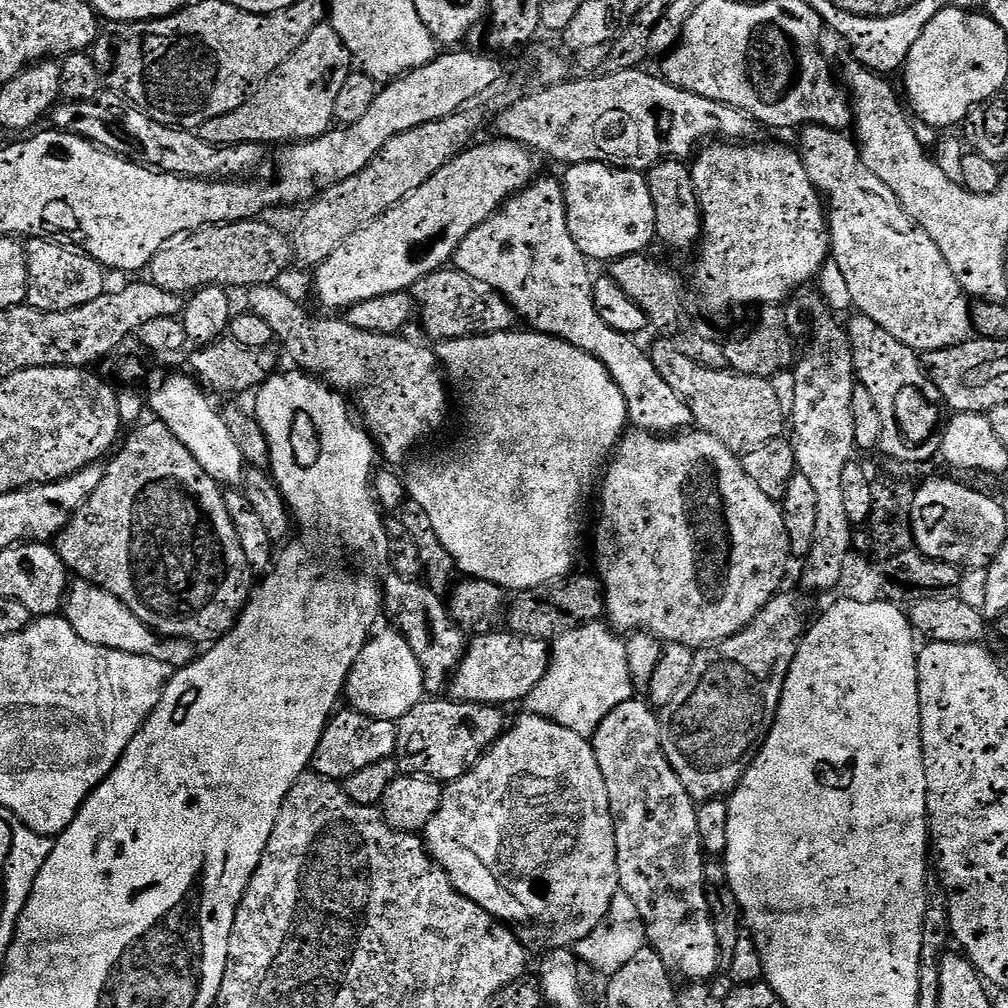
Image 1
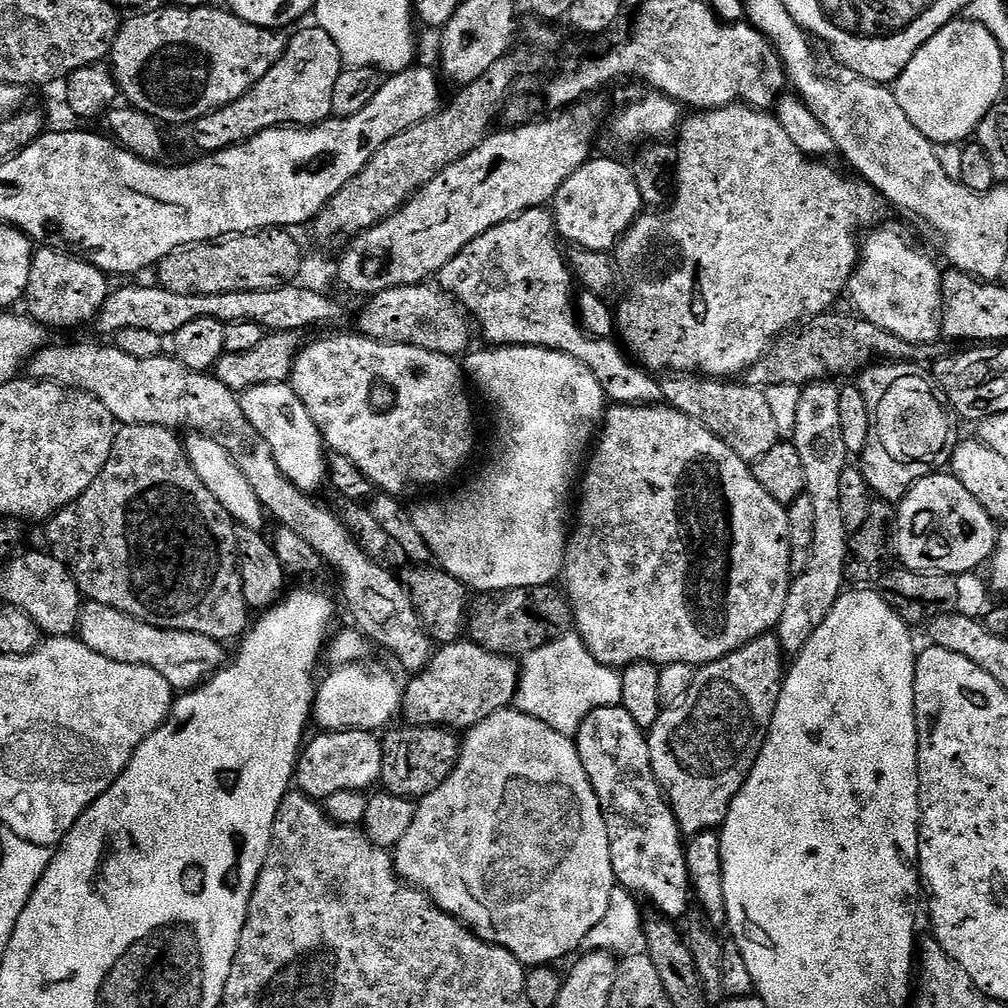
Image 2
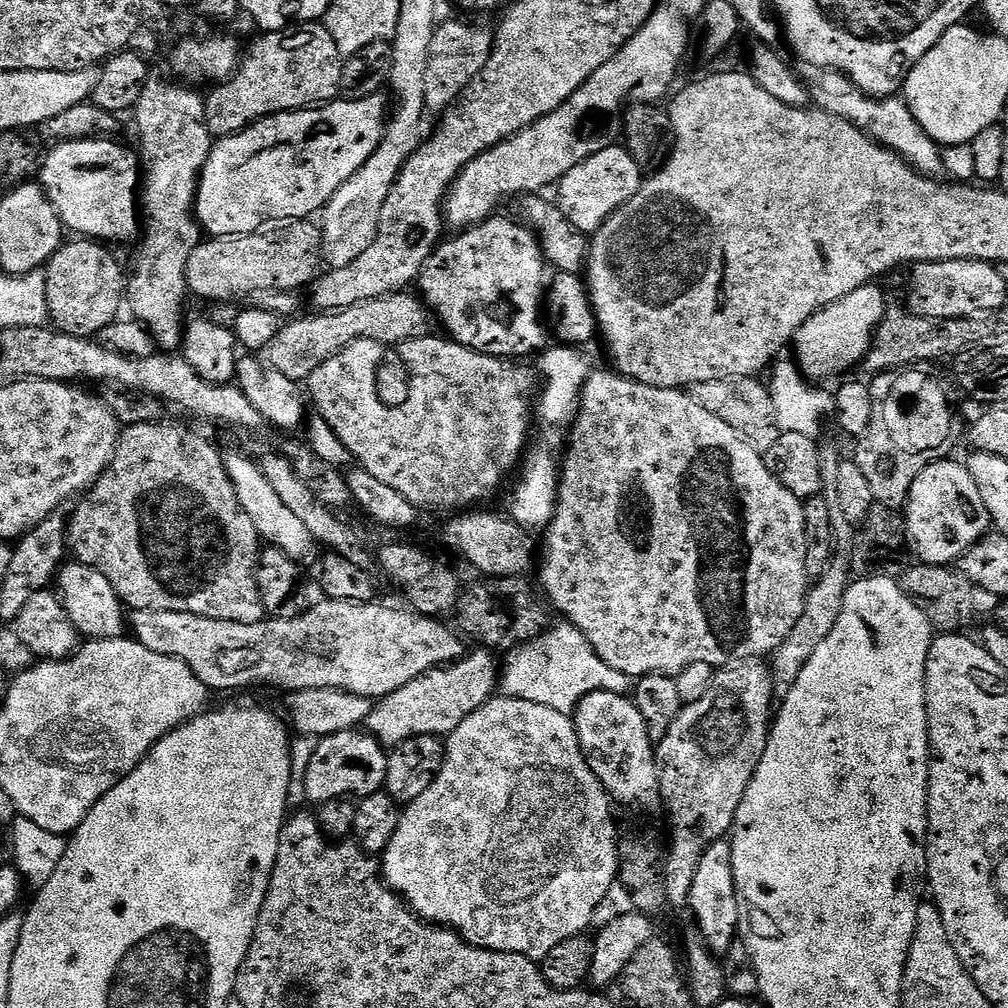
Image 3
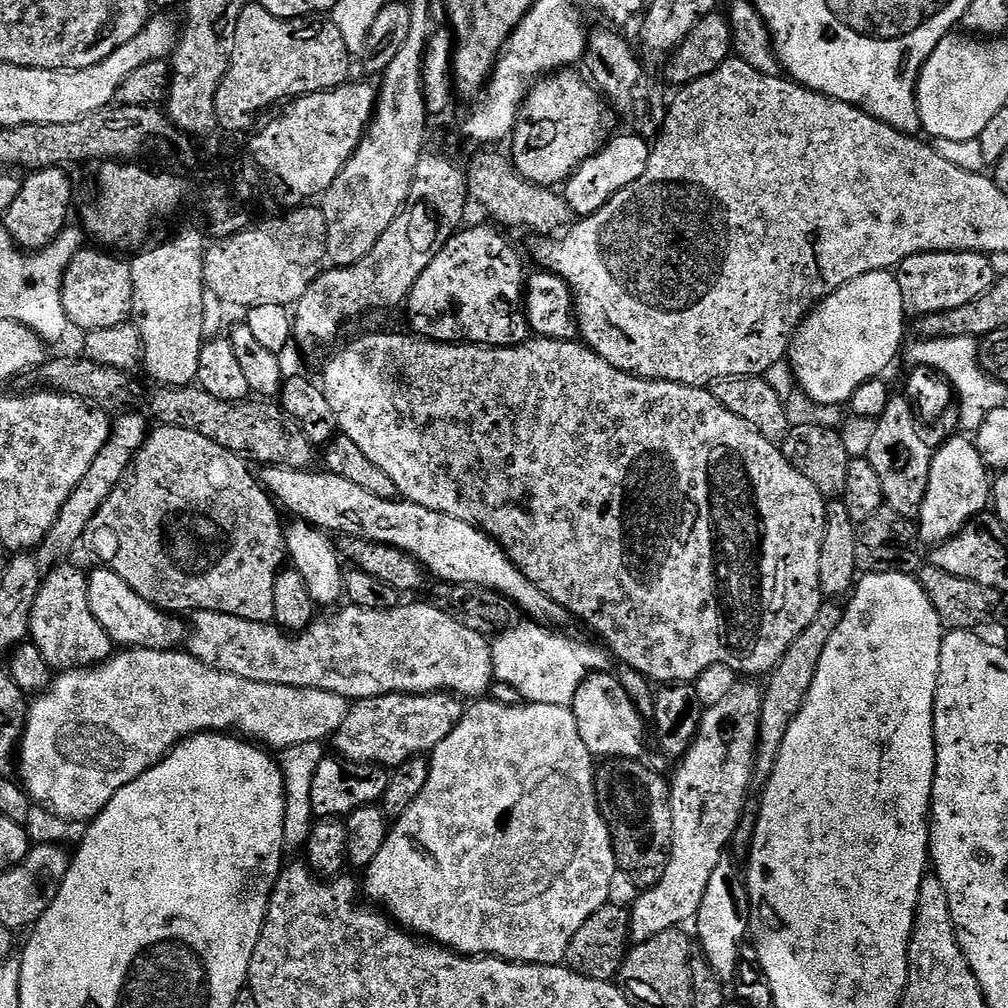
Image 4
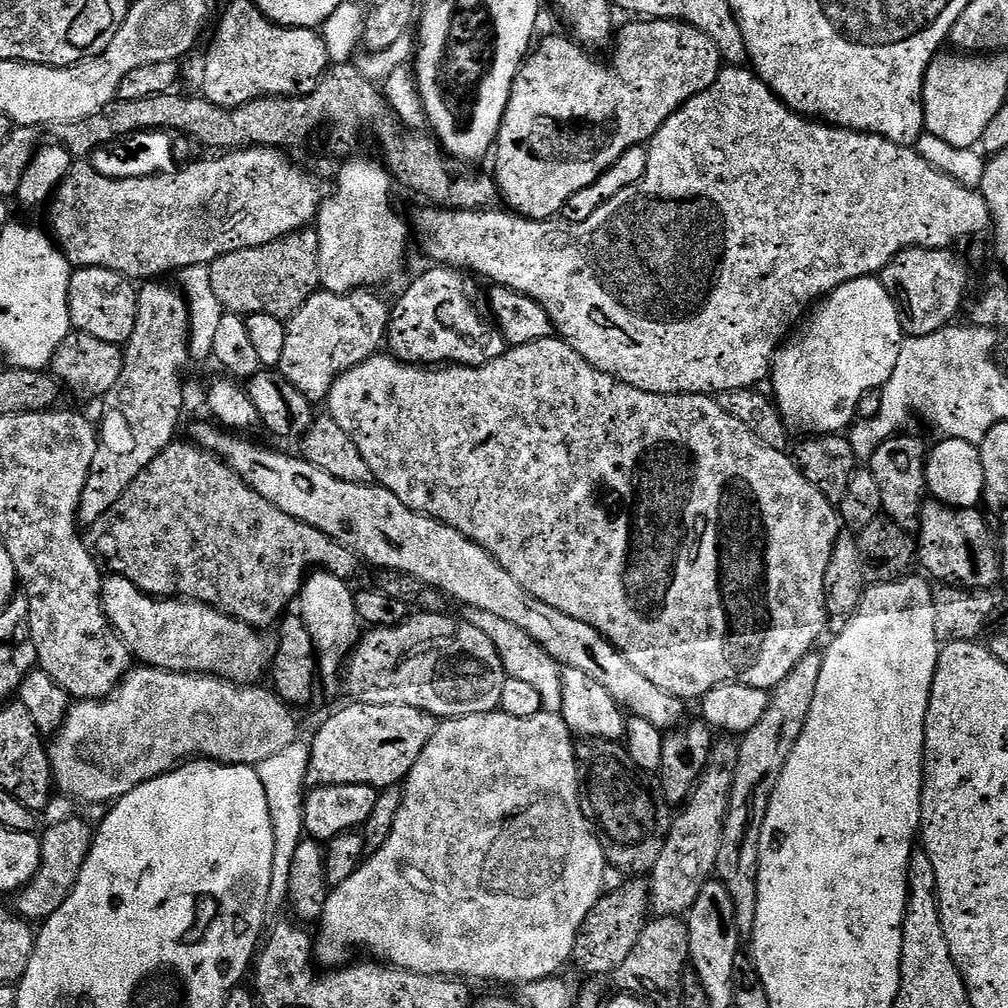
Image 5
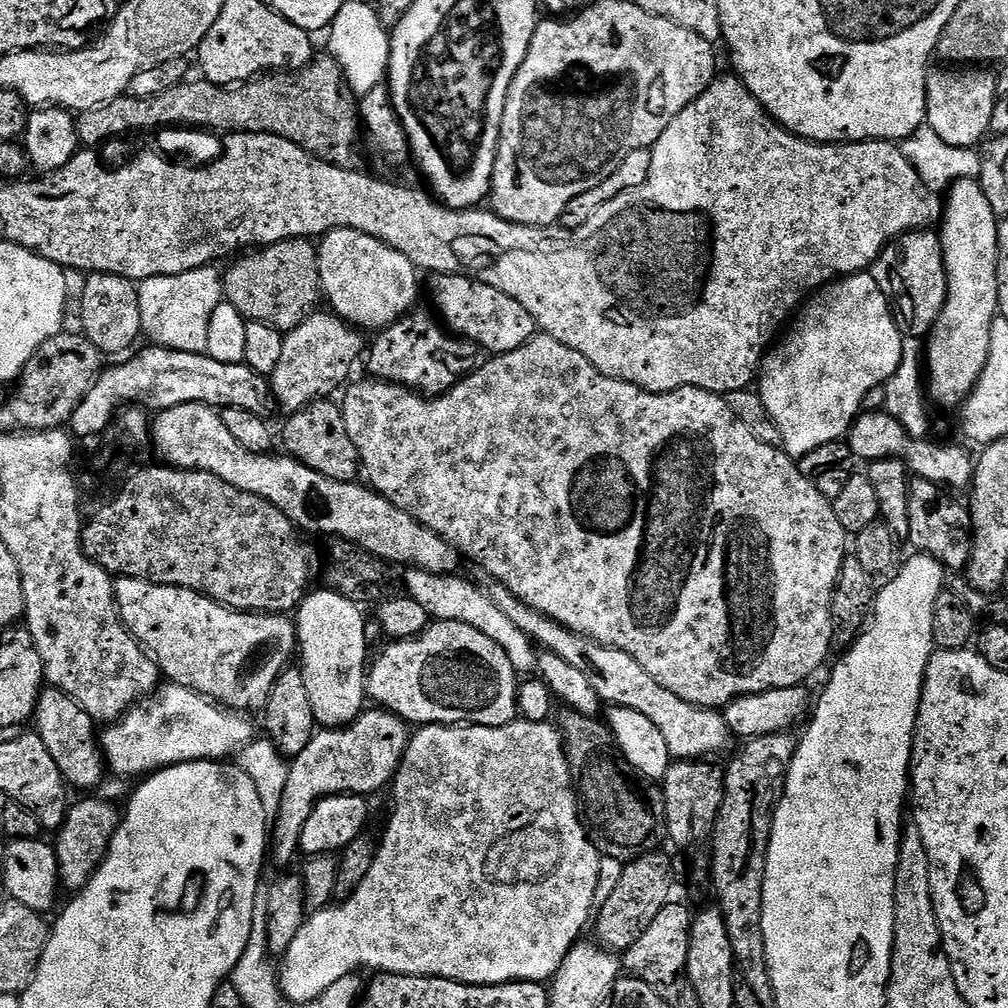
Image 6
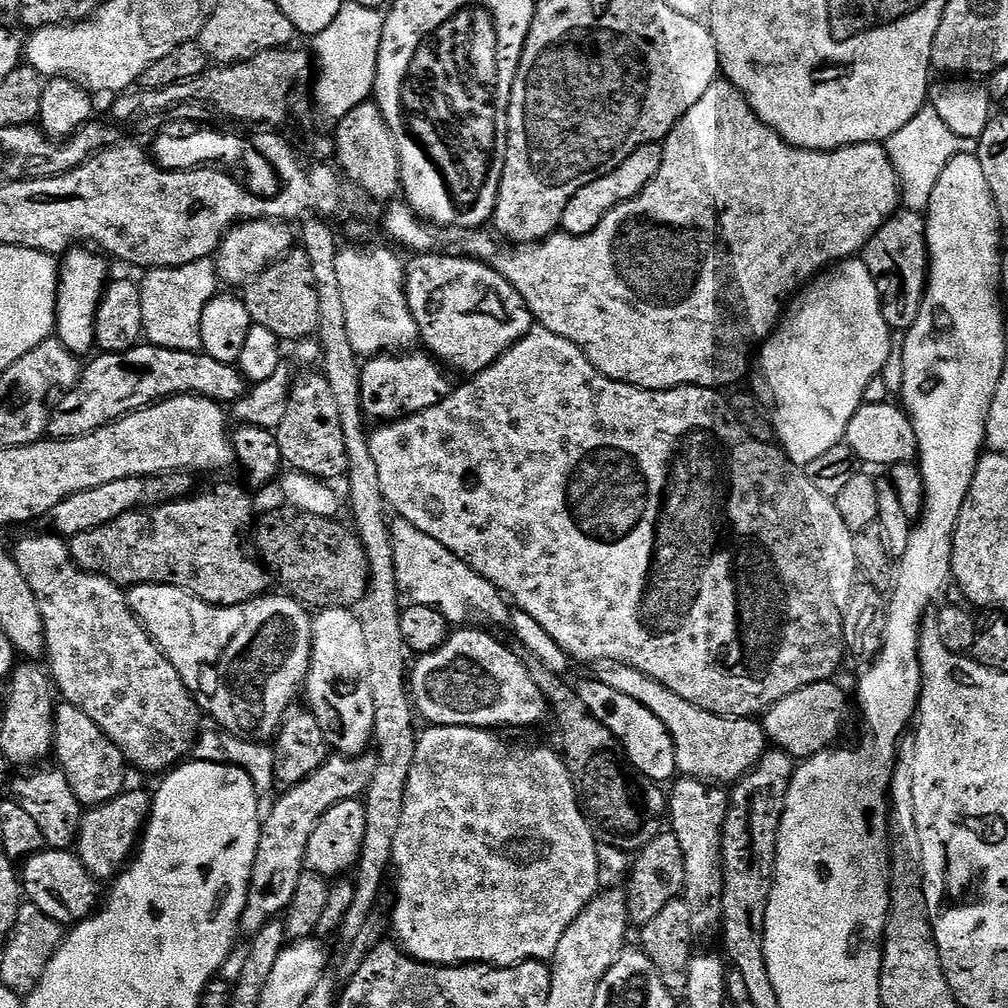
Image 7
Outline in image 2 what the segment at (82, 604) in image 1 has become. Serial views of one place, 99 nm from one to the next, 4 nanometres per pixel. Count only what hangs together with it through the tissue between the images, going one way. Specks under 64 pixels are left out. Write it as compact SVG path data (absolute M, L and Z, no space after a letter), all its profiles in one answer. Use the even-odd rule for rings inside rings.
M87 603L78 622L78 636L96 652L102 652L112 660L121 660L123 664L149 664L163 672L176 690L188 690L205 683L226 663L223 646L211 640L208 632L189 632L183 626L163 628L160 624L139 620L112 604Z

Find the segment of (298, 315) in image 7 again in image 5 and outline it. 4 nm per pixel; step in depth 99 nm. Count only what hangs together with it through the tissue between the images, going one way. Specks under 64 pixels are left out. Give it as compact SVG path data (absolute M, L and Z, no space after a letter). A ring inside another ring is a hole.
M311 227L291 232L266 246L254 246L246 250L234 250L219 258L209 267L210 283L218 302L225 313L235 313L247 318L254 314L270 314L281 318L291 318L321 287L320 283L320 239Z

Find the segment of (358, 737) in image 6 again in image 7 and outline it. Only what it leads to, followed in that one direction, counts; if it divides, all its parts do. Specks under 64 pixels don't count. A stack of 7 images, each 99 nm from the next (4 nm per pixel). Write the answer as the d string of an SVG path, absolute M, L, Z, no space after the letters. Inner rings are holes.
M329 755L328 761L310 778L298 782L292 788L281 791L276 805L267 809L260 825L258 854L252 867L252 877L248 887L246 910L242 914L238 928L241 933L256 933L266 922L277 919L288 911L294 898L294 889L298 887L298 878L306 871L304 859L306 846L310 846L310 834L314 826L340 800L354 800L363 797L368 791L370 780L374 778L375 755L362 756Z

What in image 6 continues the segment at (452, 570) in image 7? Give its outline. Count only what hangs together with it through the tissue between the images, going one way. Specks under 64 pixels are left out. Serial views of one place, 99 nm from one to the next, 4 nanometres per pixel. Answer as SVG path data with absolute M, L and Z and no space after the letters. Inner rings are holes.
M409 569L406 576L407 595L420 603L428 612L431 619L442 621L460 621L463 624L474 626L481 630L491 641L498 642L510 658L511 664L517 673L524 674L530 670L537 669L536 657L538 655L535 644L522 630L498 609L487 591L476 586L468 580L462 580L462 576L453 574L450 576L438 576L433 572L420 569Z

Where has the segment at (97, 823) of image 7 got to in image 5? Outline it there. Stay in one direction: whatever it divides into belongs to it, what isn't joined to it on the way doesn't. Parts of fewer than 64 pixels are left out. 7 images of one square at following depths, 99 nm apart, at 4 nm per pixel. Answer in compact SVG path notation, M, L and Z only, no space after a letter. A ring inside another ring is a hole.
M60 820L52 824L42 833L40 841L40 865L33 880L15 893L16 908L14 912L19 919L29 922L43 922L49 920L66 902L70 890L76 885L76 879L82 868L82 862L92 845L94 835L93 825L84 820Z

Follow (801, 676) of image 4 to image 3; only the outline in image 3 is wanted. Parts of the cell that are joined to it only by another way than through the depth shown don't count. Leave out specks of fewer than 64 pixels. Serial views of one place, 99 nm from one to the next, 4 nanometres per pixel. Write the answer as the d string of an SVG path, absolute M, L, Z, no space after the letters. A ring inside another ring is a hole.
M833 555L825 572L808 589L808 597L802 610L802 618L794 622L794 630L786 634L782 646L771 653L770 671L772 674L772 690L777 697L790 694L794 682L798 682L798 674L802 674L802 666L810 662L810 654L818 650L818 642L826 639L826 634L834 630L838 622L838 614L842 614L842 602L848 593L850 583L850 560L847 555Z

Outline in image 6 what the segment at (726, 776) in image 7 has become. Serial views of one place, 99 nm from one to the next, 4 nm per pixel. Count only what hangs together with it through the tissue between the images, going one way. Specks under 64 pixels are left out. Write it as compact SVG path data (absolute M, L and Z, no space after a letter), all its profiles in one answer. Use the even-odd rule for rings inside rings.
M493 583L491 587L487 589L489 598L507 618L510 618L510 621L514 622L514 625L518 626L518 629L522 630L522 634L526 634L543 651L558 654L558 658L566 658L570 666L574 666L579 673L589 679L590 686L605 705L629 707L650 718L666 738L666 746L669 747L673 761L712 758L715 757L715 752L720 752L728 743L733 743L732 731L717 709L699 708L697 704L678 698L678 694L666 690L666 686L662 686L658 678L650 678L650 674L646 674L644 667L634 662L634 658L630 658L626 650L597 644L590 637L562 626L554 618L534 610L526 602L510 594L506 586Z

